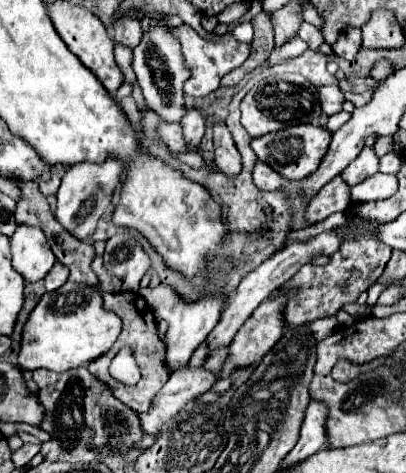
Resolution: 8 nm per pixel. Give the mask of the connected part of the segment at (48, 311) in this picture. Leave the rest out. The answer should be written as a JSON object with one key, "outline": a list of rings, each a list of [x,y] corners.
{"outline":[[[66,282],[60,290],[46,292],[38,306],[32,310],[18,354],[18,364],[24,370],[54,370],[66,372],[70,368],[80,368],[94,358],[106,354],[122,332],[122,320],[102,306],[100,286],[82,286],[76,282]]]}

